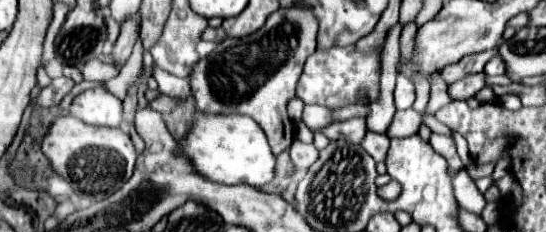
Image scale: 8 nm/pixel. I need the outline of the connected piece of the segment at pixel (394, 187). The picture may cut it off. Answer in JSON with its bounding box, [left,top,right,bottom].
[378,181,400,201]

